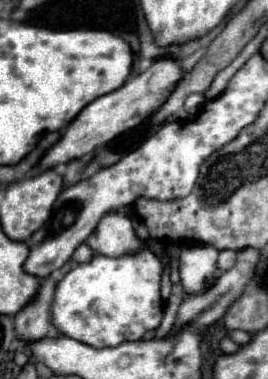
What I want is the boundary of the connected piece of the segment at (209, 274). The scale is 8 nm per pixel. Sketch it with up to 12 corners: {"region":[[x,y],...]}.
{"region":[[184,247],[178,261],[186,295],[208,291],[218,251]]}

